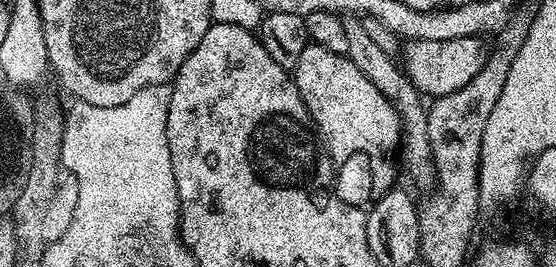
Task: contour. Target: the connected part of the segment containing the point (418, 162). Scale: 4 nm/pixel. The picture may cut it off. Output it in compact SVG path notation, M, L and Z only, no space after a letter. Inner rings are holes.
M345 17L344 27L346 28L346 37L350 40L350 48L346 56L364 73L366 80L370 80L370 84L374 84L374 88L378 88L378 92L382 92L382 96L386 96L386 100L390 100L390 104L398 112L402 131L403 169L404 166L408 169L409 176L418 185L431 187L436 180L436 169L432 163L430 136L426 132L428 112L425 99L417 90L416 85L408 79L408 75L398 65L397 59L387 55L386 52L382 52L381 48L374 44L373 38L365 33L359 17Z

